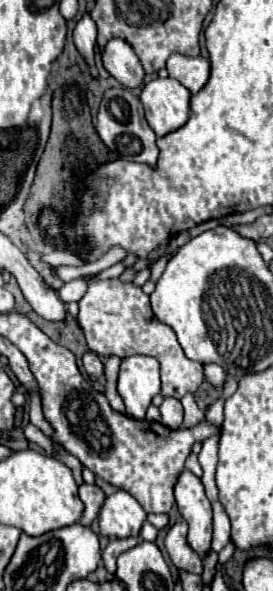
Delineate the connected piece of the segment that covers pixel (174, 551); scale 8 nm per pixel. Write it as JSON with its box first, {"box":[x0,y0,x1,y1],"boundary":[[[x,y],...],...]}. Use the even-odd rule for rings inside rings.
{"box":[164,519,202,575],"boundary":[[[178,519],[168,527],[164,547],[176,567],[202,575],[202,559],[188,547],[186,533],[188,533],[188,523],[184,523],[184,519]]]}

